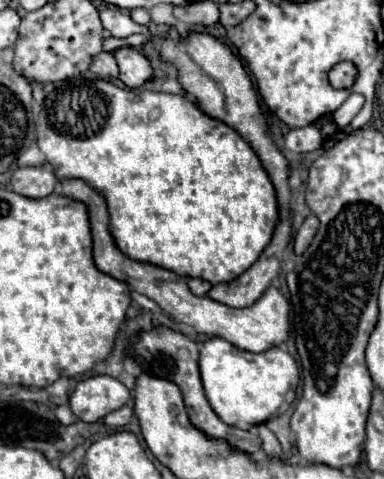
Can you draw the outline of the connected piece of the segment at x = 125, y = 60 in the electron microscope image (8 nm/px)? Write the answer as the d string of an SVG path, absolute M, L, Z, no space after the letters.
M122 46L114 52L118 68L120 68L120 80L130 86L130 88L138 88L142 86L146 80L152 78L152 68L150 62L146 60L144 54L140 54L136 48L132 46Z

